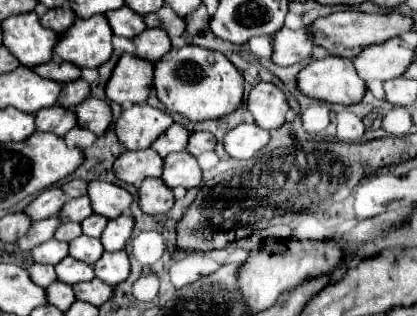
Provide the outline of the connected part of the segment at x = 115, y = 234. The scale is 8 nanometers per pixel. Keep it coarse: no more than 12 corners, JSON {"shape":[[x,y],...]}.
{"shape":[[120,214],[100,236],[104,250],[122,250],[134,220]]}

